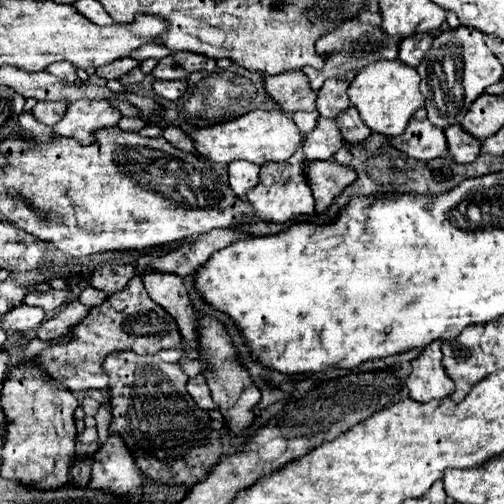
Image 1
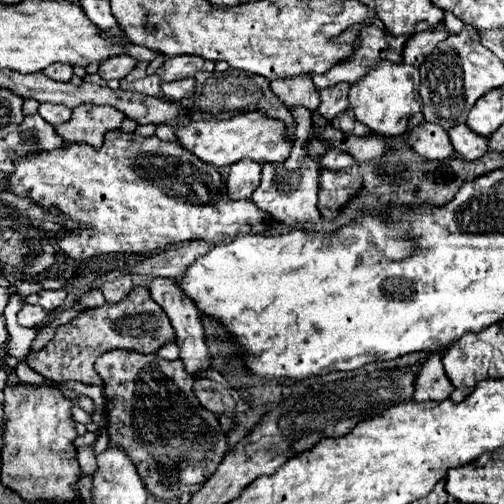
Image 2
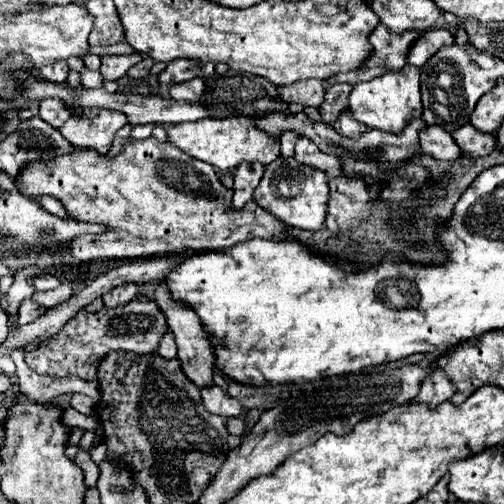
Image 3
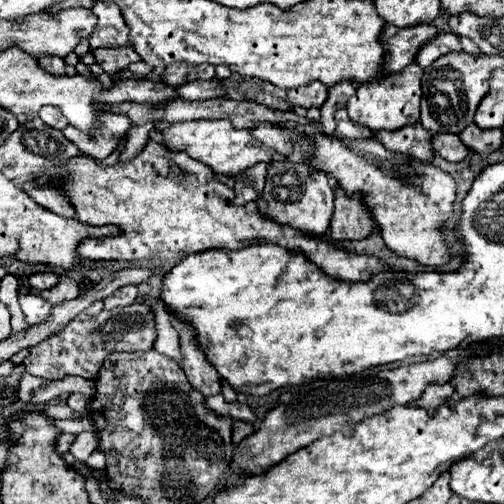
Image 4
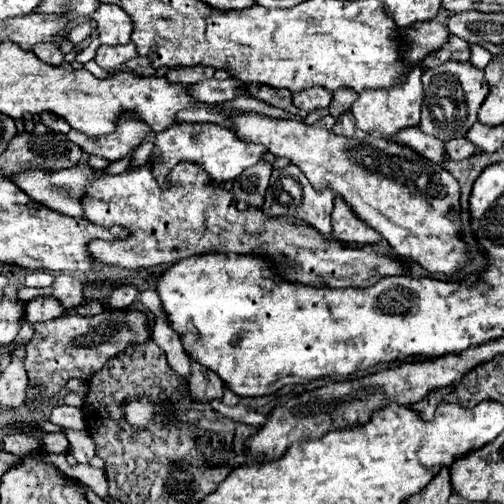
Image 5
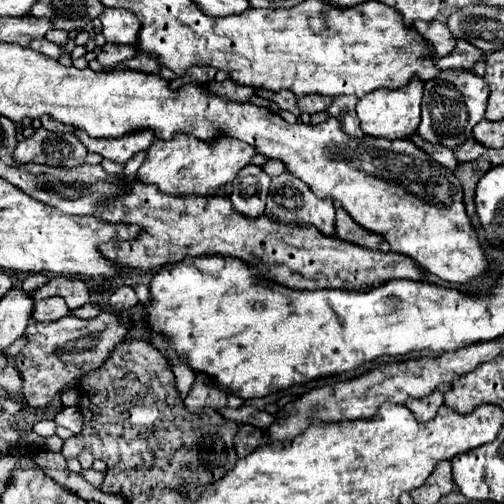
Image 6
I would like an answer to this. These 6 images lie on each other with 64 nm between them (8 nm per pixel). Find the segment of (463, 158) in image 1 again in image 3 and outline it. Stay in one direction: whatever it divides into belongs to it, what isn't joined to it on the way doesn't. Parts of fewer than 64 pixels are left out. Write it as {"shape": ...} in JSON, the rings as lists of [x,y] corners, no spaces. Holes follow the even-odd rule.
{"shape":[[[464,124],[464,128],[458,128],[454,134],[454,140],[464,150],[464,154],[472,158],[488,156],[492,150],[496,150],[496,136],[476,130],[472,124]]]}

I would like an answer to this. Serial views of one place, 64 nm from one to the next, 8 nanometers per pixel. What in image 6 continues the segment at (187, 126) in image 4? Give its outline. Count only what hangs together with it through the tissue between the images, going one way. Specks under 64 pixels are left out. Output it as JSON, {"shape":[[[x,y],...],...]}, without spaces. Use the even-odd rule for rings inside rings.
{"shape":[[[176,134],[172,140],[156,140],[156,144],[152,144],[136,178],[144,184],[154,184],[162,194],[170,196],[212,196],[220,186],[232,182],[236,172],[244,168],[254,154],[256,150],[240,140],[222,138],[216,140],[216,144],[208,144],[188,134]]]}

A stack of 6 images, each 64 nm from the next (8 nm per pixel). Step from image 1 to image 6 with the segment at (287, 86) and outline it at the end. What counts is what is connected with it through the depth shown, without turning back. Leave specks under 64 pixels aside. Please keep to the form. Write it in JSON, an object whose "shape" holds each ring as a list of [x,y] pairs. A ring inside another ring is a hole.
{"shape":[[[302,96],[302,98],[298,98],[298,104],[300,104],[302,112],[316,114],[316,112],[328,110],[328,106],[332,104],[332,98],[326,98],[326,96]]]}

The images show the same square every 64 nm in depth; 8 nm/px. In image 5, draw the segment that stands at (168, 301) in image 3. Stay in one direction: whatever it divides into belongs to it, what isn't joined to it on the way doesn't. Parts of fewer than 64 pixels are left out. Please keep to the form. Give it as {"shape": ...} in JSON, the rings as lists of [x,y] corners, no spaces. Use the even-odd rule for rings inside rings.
{"shape":[[[192,360],[192,376],[188,382],[188,390],[190,390],[192,400],[212,402],[212,400],[222,400],[224,384],[222,384],[220,376],[208,372],[204,366],[200,366]]]}

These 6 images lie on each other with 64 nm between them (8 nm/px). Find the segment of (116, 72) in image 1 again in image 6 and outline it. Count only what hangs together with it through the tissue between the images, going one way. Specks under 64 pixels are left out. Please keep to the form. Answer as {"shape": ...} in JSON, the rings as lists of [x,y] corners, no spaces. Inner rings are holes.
{"shape":[[[106,42],[98,54],[98,62],[104,66],[104,68],[114,68],[116,64],[132,58],[136,54],[134,46],[120,46],[120,44],[110,44]]]}

